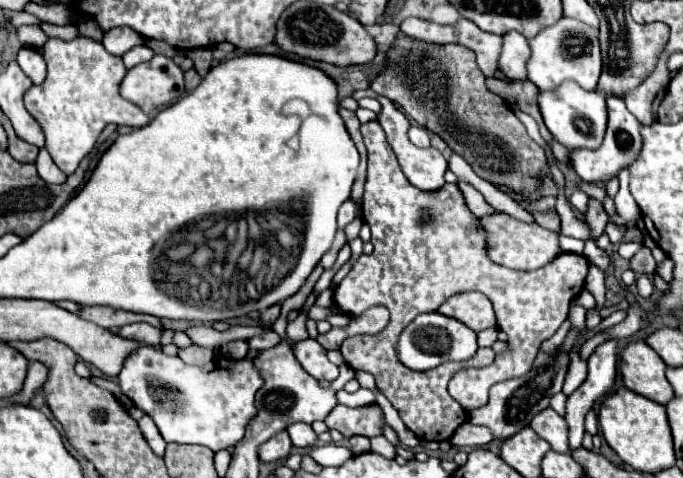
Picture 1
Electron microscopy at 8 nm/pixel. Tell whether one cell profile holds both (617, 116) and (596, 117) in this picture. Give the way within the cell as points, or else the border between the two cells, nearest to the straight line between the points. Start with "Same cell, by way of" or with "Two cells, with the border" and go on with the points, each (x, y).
Two cells, with the border (570, 150), (581, 148), (597, 149), (602, 144), (607, 127), (607, 107), (605, 94)

